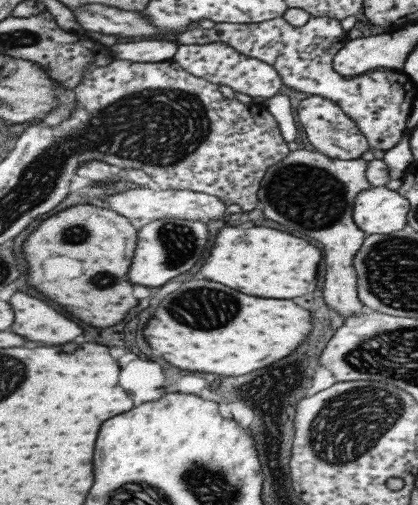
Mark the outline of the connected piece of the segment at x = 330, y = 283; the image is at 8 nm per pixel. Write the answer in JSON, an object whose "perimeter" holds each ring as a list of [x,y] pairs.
{"perimeter":[[[296,149],[265,171],[257,189],[259,208],[265,218],[295,230],[299,238],[321,244],[325,264],[323,300],[344,320],[365,310],[356,293],[352,263],[367,234],[353,222],[352,208],[359,192],[370,187],[365,178],[366,166],[367,161],[361,157],[337,160],[317,151]]]}

